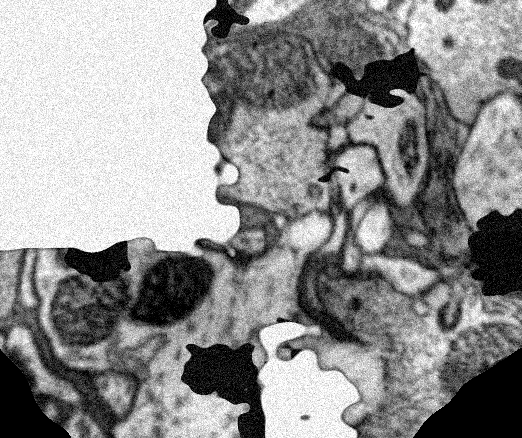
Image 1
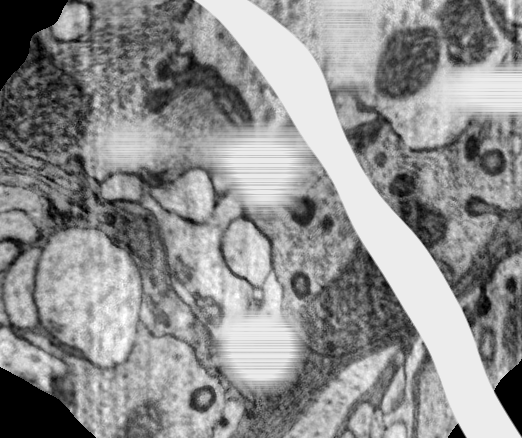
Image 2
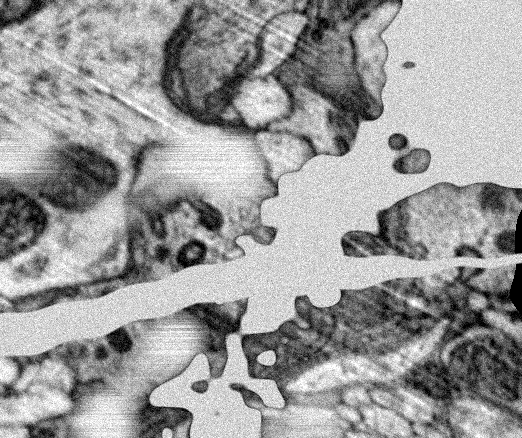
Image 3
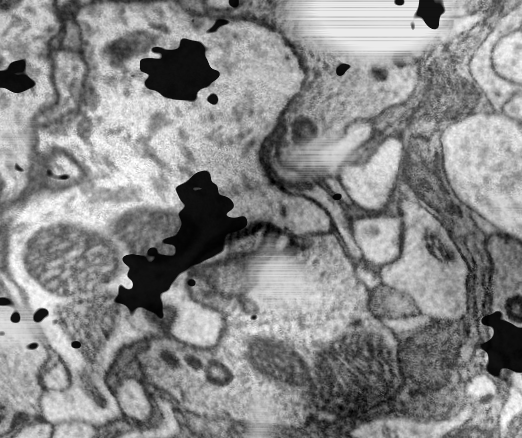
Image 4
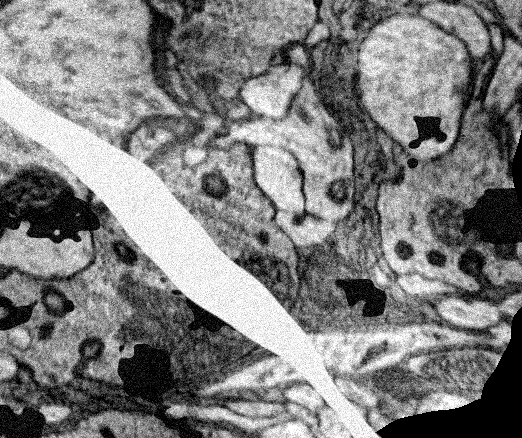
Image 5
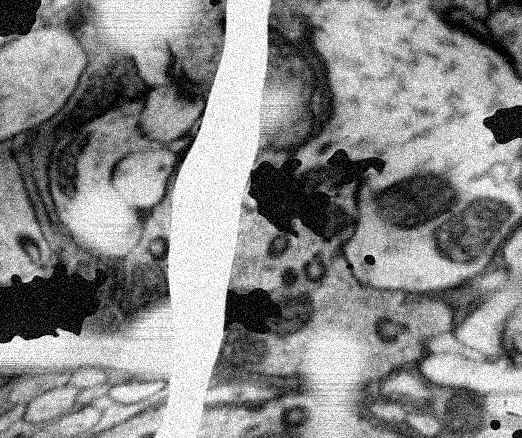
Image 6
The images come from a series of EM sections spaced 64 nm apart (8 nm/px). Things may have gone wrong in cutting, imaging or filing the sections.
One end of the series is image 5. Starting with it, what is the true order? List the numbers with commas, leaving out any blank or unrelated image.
5, 2, 6, 3, 1, 4

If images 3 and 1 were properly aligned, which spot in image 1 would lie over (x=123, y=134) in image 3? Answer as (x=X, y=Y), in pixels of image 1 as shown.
(x=234, y=294)

